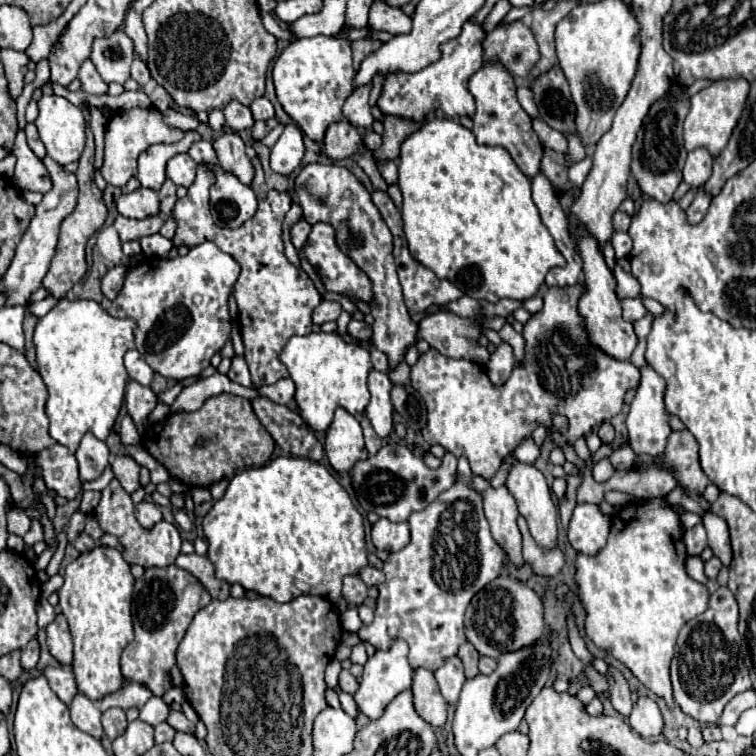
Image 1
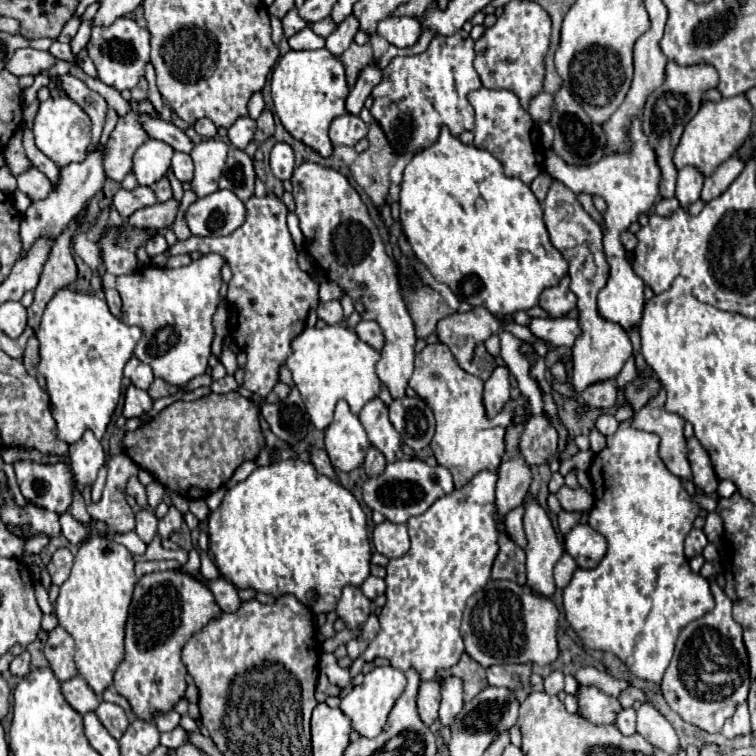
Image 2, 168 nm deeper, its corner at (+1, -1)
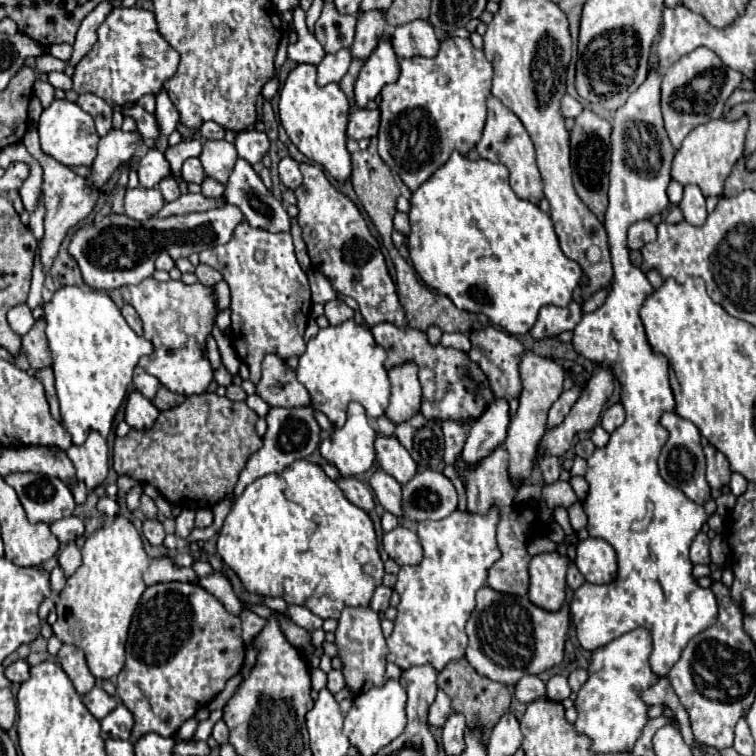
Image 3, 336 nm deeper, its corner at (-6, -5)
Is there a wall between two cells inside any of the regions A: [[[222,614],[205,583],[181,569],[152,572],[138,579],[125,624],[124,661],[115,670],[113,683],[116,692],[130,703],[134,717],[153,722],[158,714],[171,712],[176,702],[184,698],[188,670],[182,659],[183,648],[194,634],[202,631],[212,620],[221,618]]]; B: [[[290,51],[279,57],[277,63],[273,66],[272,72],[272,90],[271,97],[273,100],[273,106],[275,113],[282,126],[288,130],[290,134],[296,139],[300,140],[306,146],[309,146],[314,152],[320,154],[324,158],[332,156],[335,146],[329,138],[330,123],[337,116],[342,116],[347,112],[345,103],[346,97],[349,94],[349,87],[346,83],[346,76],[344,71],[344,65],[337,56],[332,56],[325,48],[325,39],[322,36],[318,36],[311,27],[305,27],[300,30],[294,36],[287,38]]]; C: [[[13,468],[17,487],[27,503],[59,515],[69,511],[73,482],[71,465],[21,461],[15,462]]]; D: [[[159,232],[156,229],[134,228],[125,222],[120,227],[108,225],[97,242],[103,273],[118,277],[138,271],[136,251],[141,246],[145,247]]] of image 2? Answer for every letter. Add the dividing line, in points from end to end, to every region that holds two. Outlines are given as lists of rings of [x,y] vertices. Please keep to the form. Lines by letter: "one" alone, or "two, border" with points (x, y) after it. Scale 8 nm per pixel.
A: one
B: two, border (324, 48), (307, 50), (291, 50)
C: one
D: one

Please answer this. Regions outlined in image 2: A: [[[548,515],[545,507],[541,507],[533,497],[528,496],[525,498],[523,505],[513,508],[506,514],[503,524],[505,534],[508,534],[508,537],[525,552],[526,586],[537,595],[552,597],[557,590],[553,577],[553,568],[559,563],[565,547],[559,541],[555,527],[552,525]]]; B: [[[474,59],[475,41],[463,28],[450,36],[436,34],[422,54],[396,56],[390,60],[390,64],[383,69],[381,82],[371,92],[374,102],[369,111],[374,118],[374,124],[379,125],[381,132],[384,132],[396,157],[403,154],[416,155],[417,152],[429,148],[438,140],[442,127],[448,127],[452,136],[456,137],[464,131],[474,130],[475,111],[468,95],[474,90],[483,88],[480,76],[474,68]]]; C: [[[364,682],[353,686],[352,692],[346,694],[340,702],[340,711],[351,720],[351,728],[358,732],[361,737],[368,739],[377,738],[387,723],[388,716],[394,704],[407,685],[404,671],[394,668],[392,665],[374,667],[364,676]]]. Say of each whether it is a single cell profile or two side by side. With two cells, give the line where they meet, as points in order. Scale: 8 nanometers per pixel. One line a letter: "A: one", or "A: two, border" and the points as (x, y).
A: two, border (524, 504), (522, 527), (526, 544), (523, 548)
B: one
C: one

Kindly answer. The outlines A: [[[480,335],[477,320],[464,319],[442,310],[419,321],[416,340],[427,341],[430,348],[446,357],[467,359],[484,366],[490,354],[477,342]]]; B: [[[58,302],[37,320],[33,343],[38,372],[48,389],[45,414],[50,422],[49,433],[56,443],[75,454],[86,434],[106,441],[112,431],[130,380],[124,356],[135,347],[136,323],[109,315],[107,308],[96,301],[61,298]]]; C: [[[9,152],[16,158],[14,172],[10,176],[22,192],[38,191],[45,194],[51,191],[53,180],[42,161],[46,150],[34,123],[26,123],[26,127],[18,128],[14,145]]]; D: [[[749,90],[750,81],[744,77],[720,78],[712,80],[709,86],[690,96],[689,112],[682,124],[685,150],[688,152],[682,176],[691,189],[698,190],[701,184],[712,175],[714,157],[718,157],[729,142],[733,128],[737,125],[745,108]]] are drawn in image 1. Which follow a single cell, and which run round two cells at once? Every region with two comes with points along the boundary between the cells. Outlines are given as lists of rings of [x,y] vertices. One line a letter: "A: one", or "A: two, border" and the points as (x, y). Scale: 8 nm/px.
A: one
B: one
C: two, border (24, 128), (28, 146), (42, 159)
D: two, border (687, 151), (697, 146), (704, 146), (713, 157)

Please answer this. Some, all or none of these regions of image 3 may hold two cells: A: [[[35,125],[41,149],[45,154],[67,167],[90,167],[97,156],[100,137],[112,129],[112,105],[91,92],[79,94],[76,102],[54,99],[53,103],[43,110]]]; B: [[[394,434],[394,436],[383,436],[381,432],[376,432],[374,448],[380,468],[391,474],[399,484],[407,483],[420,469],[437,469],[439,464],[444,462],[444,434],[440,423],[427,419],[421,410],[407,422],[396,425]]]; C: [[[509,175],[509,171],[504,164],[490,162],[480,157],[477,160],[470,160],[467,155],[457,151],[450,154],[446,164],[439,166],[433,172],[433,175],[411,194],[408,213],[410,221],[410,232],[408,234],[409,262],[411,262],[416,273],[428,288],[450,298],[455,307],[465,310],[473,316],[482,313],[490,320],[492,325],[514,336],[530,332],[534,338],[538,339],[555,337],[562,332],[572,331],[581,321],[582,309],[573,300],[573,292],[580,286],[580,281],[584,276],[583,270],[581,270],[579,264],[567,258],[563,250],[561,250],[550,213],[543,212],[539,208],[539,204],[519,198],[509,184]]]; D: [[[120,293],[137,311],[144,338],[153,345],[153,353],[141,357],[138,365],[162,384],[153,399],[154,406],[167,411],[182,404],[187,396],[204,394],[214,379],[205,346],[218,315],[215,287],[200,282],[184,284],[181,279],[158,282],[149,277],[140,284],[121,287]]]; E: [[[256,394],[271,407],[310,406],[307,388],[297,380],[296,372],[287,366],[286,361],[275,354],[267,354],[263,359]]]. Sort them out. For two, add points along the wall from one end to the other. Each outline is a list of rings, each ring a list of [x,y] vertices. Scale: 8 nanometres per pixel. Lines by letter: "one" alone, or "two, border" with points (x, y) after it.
A: two, border (76, 102), (92, 118), (96, 134), (99, 137)
B: two, border (395, 435), (407, 452), (419, 469)
C: two, border (572, 298), (563, 306), (553, 303), (545, 304), (538, 311), (530, 331)
D: two, border (162, 385), (173, 391), (184, 397)
E: one

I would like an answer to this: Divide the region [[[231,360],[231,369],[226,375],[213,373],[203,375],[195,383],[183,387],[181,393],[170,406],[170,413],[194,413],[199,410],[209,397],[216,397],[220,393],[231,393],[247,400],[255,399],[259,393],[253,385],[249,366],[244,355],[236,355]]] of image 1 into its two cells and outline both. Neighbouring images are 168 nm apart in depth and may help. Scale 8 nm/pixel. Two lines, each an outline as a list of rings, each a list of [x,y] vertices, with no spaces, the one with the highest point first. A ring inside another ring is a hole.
[[[236,355],[231,360],[231,369],[229,369],[229,373],[227,373],[227,377],[231,379],[231,381],[235,383],[239,383],[239,385],[243,385],[248,388],[255,388],[253,385],[253,380],[251,373],[249,372],[249,366],[247,366],[247,362],[245,362],[244,355]]]
[[[213,373],[209,376],[203,375],[195,383],[183,387],[181,393],[170,406],[170,413],[194,413],[199,410],[209,397],[216,397],[220,393],[231,393],[247,400],[255,399],[259,393],[257,388],[248,388],[235,383],[221,373]]]

